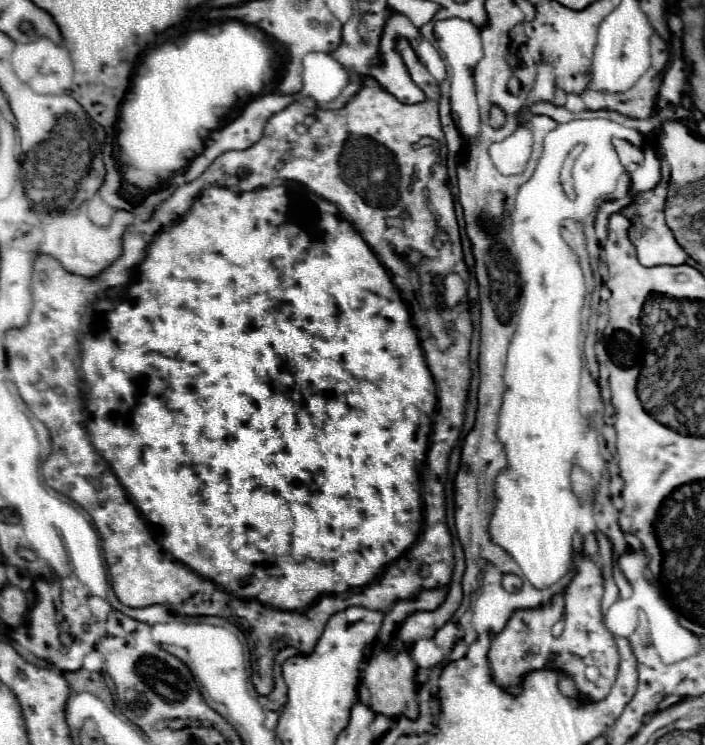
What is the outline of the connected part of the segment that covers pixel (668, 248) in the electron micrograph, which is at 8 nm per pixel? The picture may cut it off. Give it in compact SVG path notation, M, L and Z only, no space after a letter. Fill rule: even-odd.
M663 167L661 171L661 181L655 189L647 193L633 193L631 203L621 211L629 221L629 239L637 249L637 259L643 267L657 267L657 265L685 265L687 263L687 253L675 243L675 237L671 235L671 229L665 223L665 197L667 197L667 169Z

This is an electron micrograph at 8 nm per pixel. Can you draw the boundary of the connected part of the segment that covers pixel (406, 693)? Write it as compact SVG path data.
M383 649L379 653L375 653L373 657L369 657L365 671L363 671L363 681L369 687L371 693L371 703L369 707L375 713L387 715L387 717L399 717L399 715L407 715L411 719L417 717L417 689L415 689L415 669L417 665L411 661L409 653L397 651L397 655L391 655L389 649Z

